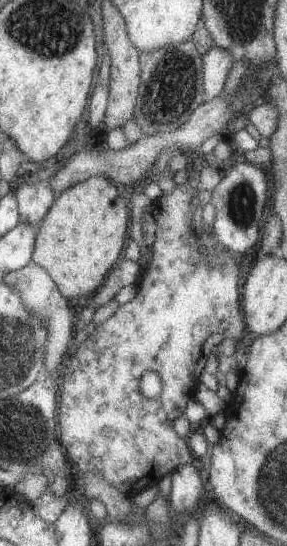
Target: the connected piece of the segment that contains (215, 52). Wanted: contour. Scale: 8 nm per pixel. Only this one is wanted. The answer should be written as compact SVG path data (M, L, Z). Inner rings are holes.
M214 47L202 56L203 60L203 98L209 102L217 98L225 89L225 80L233 68L233 54Z

